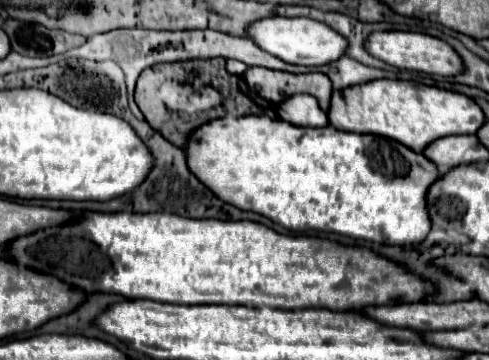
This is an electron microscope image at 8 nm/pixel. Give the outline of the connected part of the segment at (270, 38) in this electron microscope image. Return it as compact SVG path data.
M282 16L266 18L250 26L250 38L258 46L262 46L262 50L290 64L302 64L302 66L322 66L322 64L336 62L348 50L348 44L346 44L348 40L340 32L312 18L282 18Z

